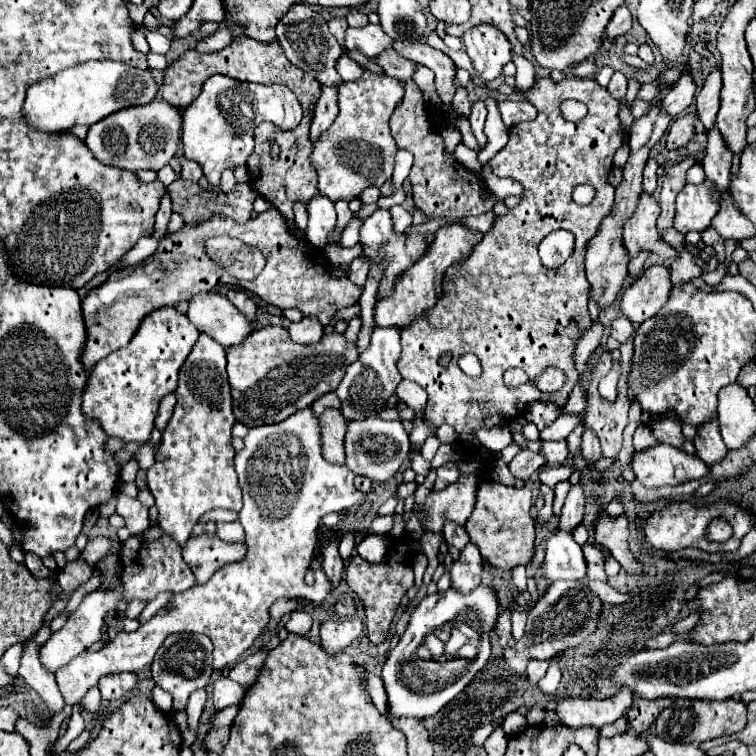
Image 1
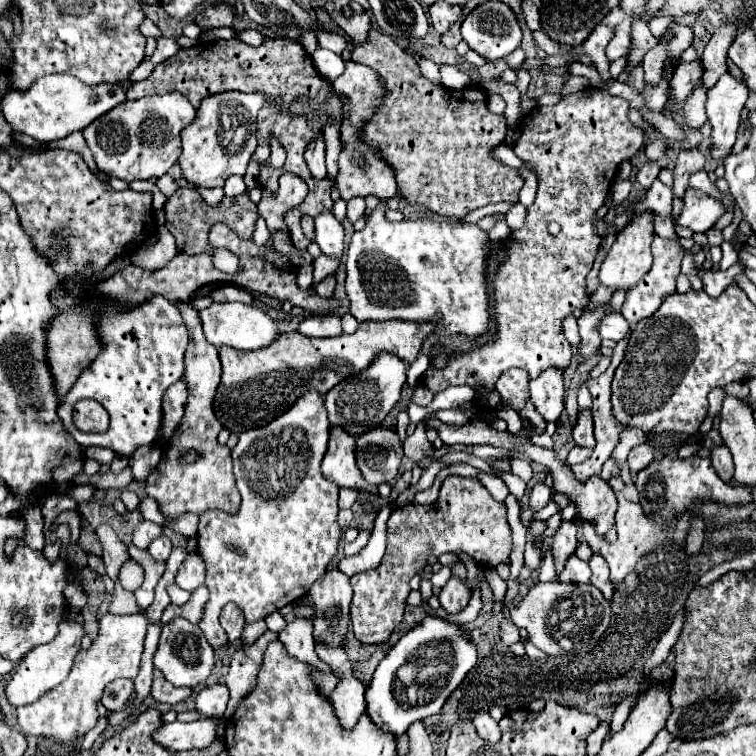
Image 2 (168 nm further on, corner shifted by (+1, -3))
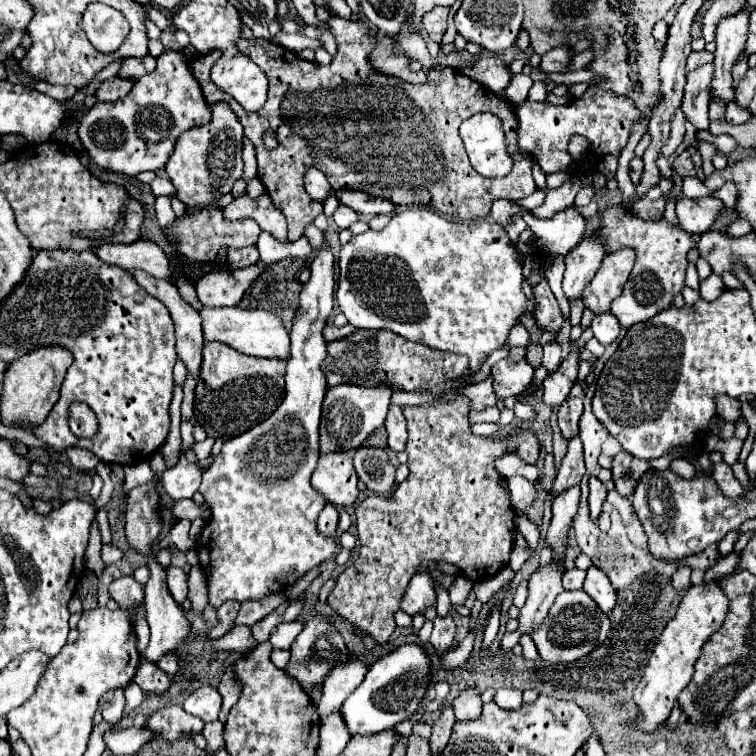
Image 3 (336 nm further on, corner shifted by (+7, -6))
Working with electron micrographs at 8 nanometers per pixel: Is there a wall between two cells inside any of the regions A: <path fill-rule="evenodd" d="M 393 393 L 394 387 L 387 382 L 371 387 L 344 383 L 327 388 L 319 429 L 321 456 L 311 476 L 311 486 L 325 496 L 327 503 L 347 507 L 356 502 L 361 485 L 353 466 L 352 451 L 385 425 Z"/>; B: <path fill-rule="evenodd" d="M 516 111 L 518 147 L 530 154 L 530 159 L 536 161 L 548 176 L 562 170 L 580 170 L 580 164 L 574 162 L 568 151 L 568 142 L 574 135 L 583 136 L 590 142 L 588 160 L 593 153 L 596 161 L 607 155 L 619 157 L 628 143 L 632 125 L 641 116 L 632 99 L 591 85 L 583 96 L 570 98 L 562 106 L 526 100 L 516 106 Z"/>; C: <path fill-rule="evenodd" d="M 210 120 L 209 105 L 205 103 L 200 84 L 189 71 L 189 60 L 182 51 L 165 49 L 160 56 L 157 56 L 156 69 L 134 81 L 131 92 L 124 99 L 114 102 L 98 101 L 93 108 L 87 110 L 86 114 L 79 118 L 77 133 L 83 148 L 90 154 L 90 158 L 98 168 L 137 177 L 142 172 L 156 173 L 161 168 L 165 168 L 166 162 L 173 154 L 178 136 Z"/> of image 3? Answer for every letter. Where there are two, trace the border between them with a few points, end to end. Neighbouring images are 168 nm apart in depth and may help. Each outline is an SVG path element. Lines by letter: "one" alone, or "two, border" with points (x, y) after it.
A: two, border (321, 454), (330, 451), (345, 451), (350, 454)
B: one
C: one

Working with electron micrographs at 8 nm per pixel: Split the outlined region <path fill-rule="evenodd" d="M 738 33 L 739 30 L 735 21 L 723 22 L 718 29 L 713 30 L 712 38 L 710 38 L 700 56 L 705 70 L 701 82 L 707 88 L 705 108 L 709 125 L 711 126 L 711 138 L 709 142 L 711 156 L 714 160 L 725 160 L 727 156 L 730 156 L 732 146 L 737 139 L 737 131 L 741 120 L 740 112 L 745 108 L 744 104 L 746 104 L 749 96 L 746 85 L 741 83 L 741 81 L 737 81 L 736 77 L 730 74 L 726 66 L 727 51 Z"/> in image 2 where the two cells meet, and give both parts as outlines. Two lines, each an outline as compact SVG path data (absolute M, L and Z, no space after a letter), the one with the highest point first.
M735 21L723 22L718 29L713 30L712 38L700 56L705 70L701 82L707 90L713 89L719 77L727 71L727 51L738 33L739 30Z
M728 70L719 77L713 89L707 90L705 108L709 125L711 126L709 142L711 156L714 160L725 160L727 156L730 156L732 146L737 139L737 131L741 120L740 112L745 108L744 104L746 104L748 96L749 91L747 91L746 85L741 83L741 81L737 81L736 77L733 77Z

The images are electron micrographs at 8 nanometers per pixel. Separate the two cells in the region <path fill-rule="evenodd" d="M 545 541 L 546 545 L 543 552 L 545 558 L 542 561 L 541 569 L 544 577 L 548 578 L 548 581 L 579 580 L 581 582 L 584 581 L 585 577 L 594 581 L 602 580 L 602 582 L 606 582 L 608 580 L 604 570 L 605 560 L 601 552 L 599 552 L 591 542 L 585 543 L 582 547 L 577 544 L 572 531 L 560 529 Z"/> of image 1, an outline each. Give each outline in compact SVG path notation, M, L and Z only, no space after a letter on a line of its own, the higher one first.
M558 529L545 541L545 558L541 567L544 577L548 581L584 581L586 561L582 546L577 544L572 531Z
M591 542L585 543L582 547L582 551L586 561L586 578L606 582L608 577L605 574L605 560L601 552L599 552Z

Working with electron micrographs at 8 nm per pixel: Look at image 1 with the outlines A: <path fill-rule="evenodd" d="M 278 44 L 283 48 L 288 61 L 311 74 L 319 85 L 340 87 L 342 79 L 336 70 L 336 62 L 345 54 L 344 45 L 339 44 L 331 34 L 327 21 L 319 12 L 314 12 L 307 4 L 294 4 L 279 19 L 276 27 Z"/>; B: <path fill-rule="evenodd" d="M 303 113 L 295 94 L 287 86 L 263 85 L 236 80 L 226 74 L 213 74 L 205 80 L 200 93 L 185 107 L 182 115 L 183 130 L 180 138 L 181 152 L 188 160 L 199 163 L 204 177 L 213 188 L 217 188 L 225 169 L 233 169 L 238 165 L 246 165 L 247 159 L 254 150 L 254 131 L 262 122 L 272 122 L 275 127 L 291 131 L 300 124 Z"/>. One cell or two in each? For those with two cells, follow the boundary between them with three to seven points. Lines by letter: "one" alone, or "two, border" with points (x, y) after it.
A: one
B: one

